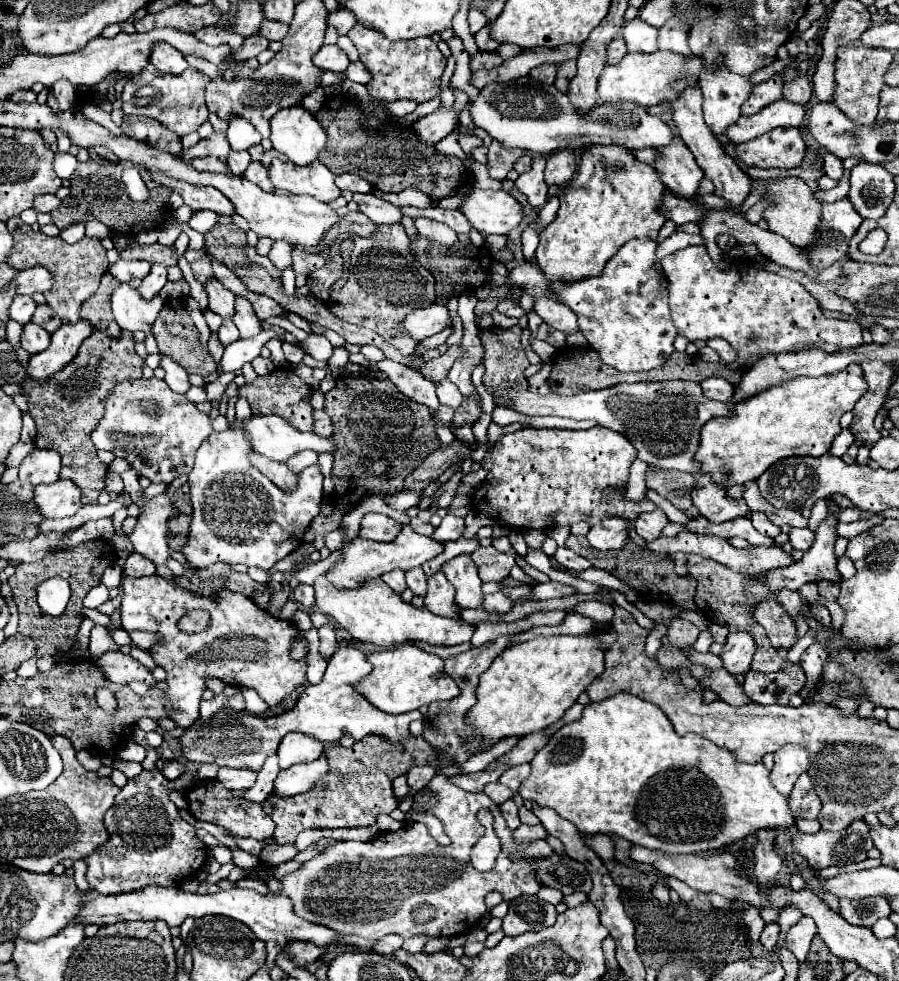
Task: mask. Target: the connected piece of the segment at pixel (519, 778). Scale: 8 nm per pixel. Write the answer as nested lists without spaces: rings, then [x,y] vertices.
[[[524,763],[521,765],[514,766],[509,770],[505,771],[499,778],[499,782],[507,785],[514,793],[513,800],[518,807],[523,805],[523,799],[518,793],[518,789],[522,782],[530,775],[531,765],[530,763]]]

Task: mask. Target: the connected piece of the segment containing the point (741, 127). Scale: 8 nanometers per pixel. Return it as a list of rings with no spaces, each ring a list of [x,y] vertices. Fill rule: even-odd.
[[[781,98],[771,106],[765,106],[765,110],[759,110],[753,116],[741,116],[727,130],[727,136],[733,144],[741,144],[759,138],[761,134],[777,126],[801,126],[803,120],[805,120],[805,106]]]

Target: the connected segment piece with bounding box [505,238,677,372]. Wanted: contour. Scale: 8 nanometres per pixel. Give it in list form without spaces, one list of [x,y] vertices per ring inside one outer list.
[[[633,238],[619,248],[599,276],[577,282],[551,282],[539,270],[535,260],[523,260],[507,274],[511,286],[505,288],[505,294],[511,296],[513,292],[521,294],[525,290],[533,298],[555,298],[577,314],[579,330],[587,338],[589,346],[599,352],[605,364],[619,372],[647,372],[663,366],[675,350],[673,340],[677,336],[669,314],[667,278],[655,250],[655,240]]]

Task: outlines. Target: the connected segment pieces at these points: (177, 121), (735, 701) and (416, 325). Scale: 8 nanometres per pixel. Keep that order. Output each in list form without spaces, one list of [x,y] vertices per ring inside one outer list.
[[[149,64],[139,74],[127,78],[123,86],[123,94],[121,94],[123,112],[151,116],[159,120],[161,124],[165,124],[169,130],[173,130],[177,136],[185,136],[189,132],[195,132],[207,120],[209,112],[203,112],[207,110],[205,106],[207,82],[209,78],[205,78],[205,74],[197,74],[197,70],[193,68],[185,70],[185,74],[173,76],[173,74],[161,74],[153,70],[153,64]]]
[[[723,668],[713,670],[709,678],[699,680],[705,688],[711,688],[713,692],[717,692],[721,696],[721,700],[725,700],[731,706],[745,706],[751,704],[751,698],[745,694],[743,686]]]
[[[433,304],[423,310],[413,310],[405,318],[403,326],[413,338],[421,342],[427,336],[443,332],[445,328],[451,328],[451,314],[445,304]]]

